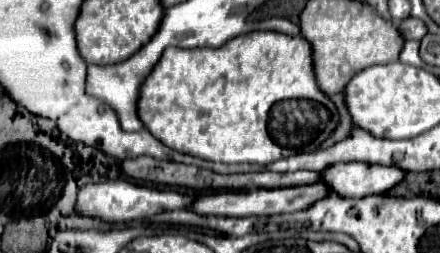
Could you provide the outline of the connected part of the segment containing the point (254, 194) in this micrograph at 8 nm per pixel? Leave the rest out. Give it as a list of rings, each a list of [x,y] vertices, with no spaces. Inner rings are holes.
[[[323,182],[307,184],[307,186],[295,186],[295,188],[251,188],[241,192],[221,192],[221,194],[207,194],[197,196],[195,204],[191,204],[189,210],[201,214],[201,216],[273,216],[273,214],[285,214],[285,212],[297,212],[311,206],[317,198],[325,198],[329,194],[327,186]]]

